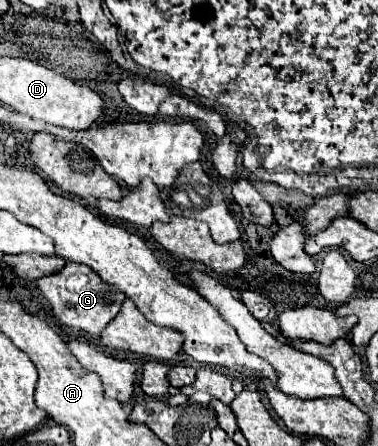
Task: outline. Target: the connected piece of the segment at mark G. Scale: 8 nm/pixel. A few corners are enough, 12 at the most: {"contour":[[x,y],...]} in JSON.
{"contour":[[90,267],[36,279],[54,317],[100,335],[126,299]]}

